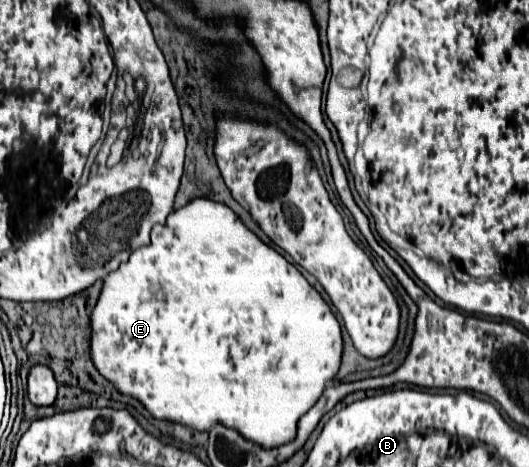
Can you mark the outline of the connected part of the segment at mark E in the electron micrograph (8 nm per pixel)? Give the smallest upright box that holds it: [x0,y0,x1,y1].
[89,198,343,450]

